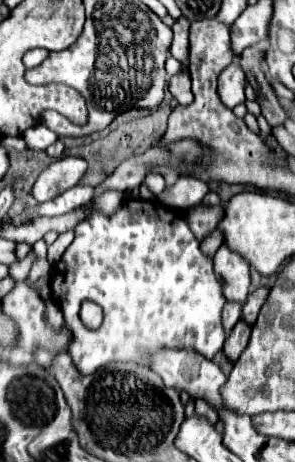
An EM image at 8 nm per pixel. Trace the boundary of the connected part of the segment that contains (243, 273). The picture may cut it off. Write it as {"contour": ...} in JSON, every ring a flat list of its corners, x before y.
{"contour":[[225,243,219,247,219,251,213,257,215,261,215,271,225,285,225,297,227,301,241,299,245,301,249,295,249,263,235,251,231,251]]}

